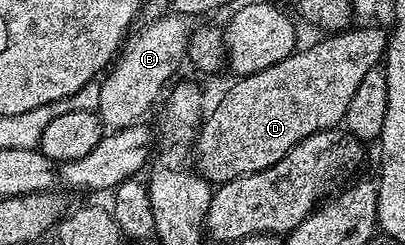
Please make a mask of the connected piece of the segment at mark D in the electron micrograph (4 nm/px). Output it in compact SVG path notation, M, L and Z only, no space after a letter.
M369 26L367 28L356 28L341 33L334 33L325 37L322 37L321 41L313 46L309 46L305 49L296 49L291 55L285 58L282 62L275 63L274 66L267 67L266 70L261 70L253 75L247 75L236 79L235 83L216 104L212 110L209 118L200 125L201 132L197 140L197 144L193 146L193 164L195 170L200 173L205 180L215 186L227 184L233 181L237 177L246 176L249 173L257 173L259 170L266 169L267 166L274 165L275 162L285 157L291 149L294 148L299 142L310 137L311 134L317 132L330 131L335 127L338 127L345 119L347 107L351 104L351 99L355 96L356 87L363 82L363 77L367 74L367 70L376 68L380 65L380 62L384 59L385 51L388 48L388 29L381 26Z

